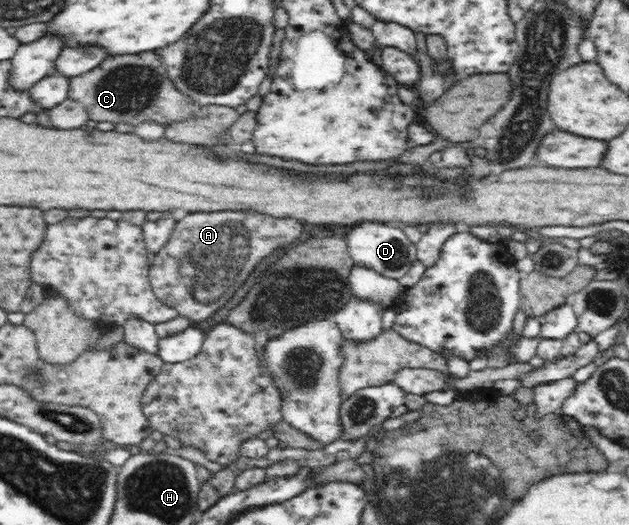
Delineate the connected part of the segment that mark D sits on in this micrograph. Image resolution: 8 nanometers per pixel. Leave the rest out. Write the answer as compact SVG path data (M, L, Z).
M363 222L351 228L345 234L345 240L347 240L349 254L355 265L369 268L390 279L401 278L410 271L411 265L418 258L416 244L409 241L401 228L393 228L379 222Z

